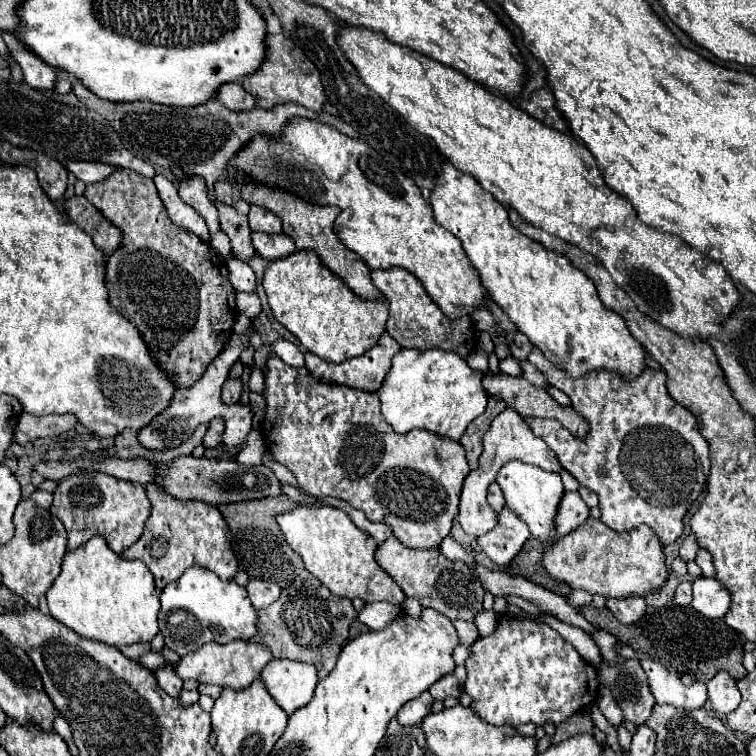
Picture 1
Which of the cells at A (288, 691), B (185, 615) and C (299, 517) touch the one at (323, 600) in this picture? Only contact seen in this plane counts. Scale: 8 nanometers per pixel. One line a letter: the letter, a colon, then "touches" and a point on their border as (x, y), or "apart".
A: touches (300, 661)
B: touches (256, 626)
C: touches (334, 594)

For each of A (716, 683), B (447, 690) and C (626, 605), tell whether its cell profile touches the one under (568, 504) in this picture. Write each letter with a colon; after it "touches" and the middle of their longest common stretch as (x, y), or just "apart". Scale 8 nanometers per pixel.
A: apart
B: apart
C: apart

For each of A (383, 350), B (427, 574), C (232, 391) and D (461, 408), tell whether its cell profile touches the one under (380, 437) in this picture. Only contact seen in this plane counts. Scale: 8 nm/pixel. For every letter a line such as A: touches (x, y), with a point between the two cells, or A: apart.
A: touches (336, 382)
B: touches (409, 547)
C: apart
D: touches (413, 429)

